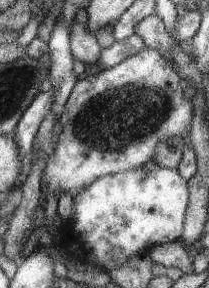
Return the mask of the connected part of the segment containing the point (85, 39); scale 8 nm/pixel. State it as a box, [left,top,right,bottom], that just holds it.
[69,21,103,70]

